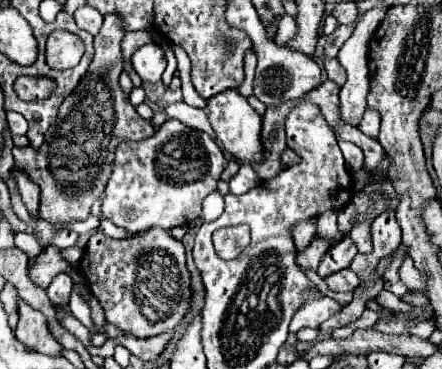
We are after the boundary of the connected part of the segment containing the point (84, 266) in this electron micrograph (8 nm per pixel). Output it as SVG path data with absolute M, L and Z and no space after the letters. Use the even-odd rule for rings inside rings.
M153 228L141 232L129 240L113 240L101 232L93 234L85 246L85 254L79 262L79 272L83 274L85 282L89 284L91 294L101 302L105 310L107 322L119 326L125 334L135 338L149 338L161 332L173 330L189 312L191 308L191 274L185 264L185 250L183 244L171 238L167 230Z

